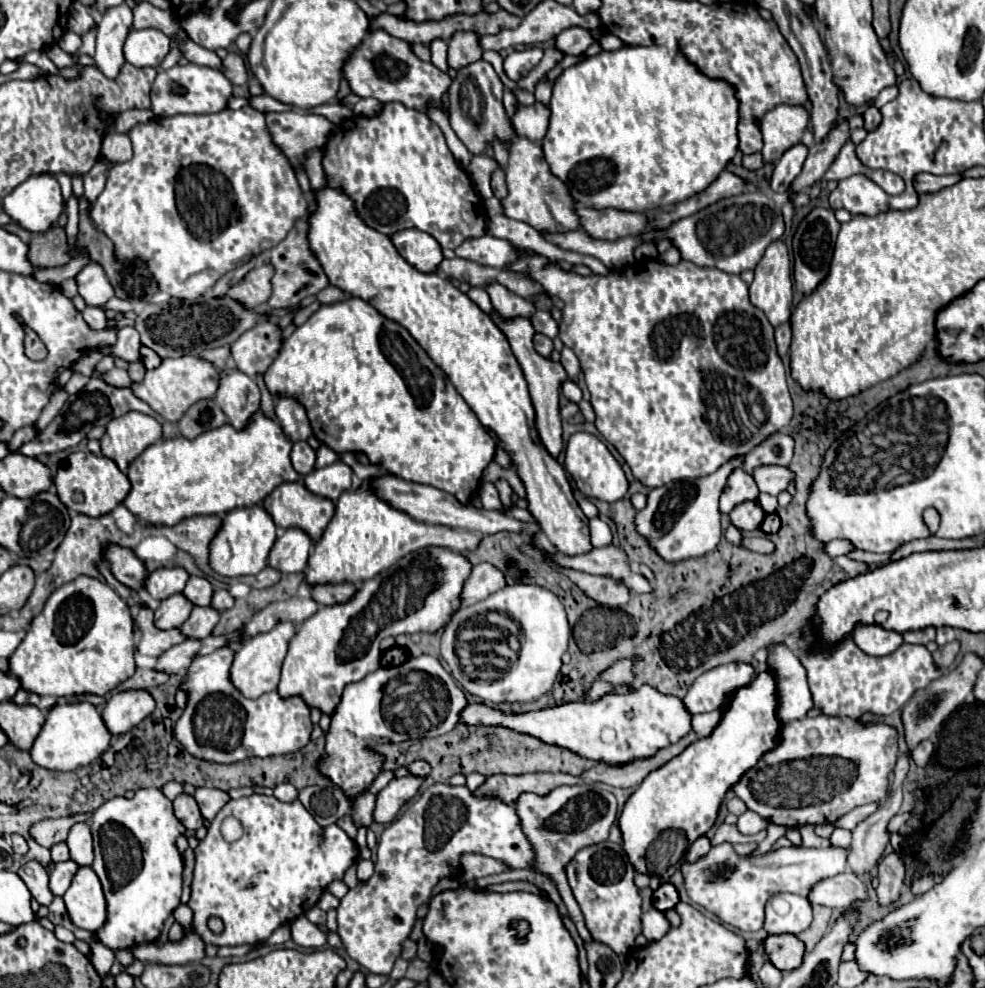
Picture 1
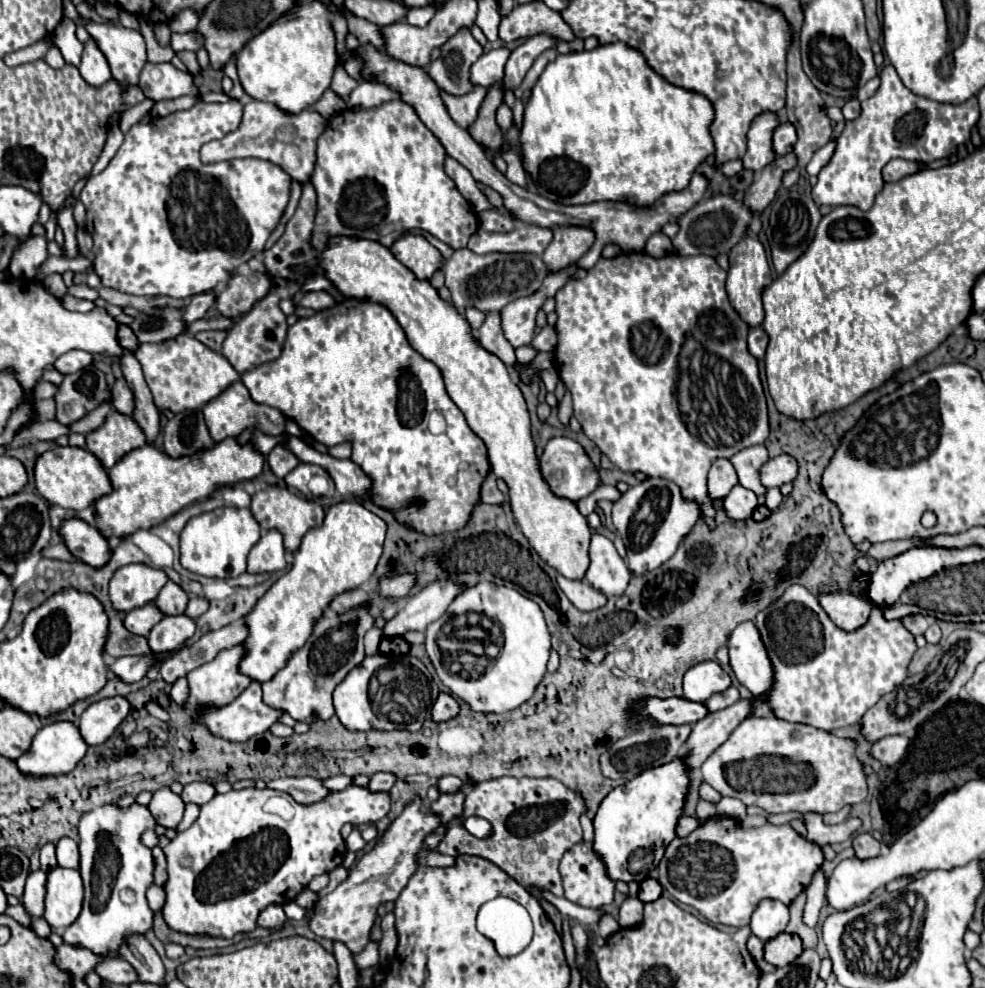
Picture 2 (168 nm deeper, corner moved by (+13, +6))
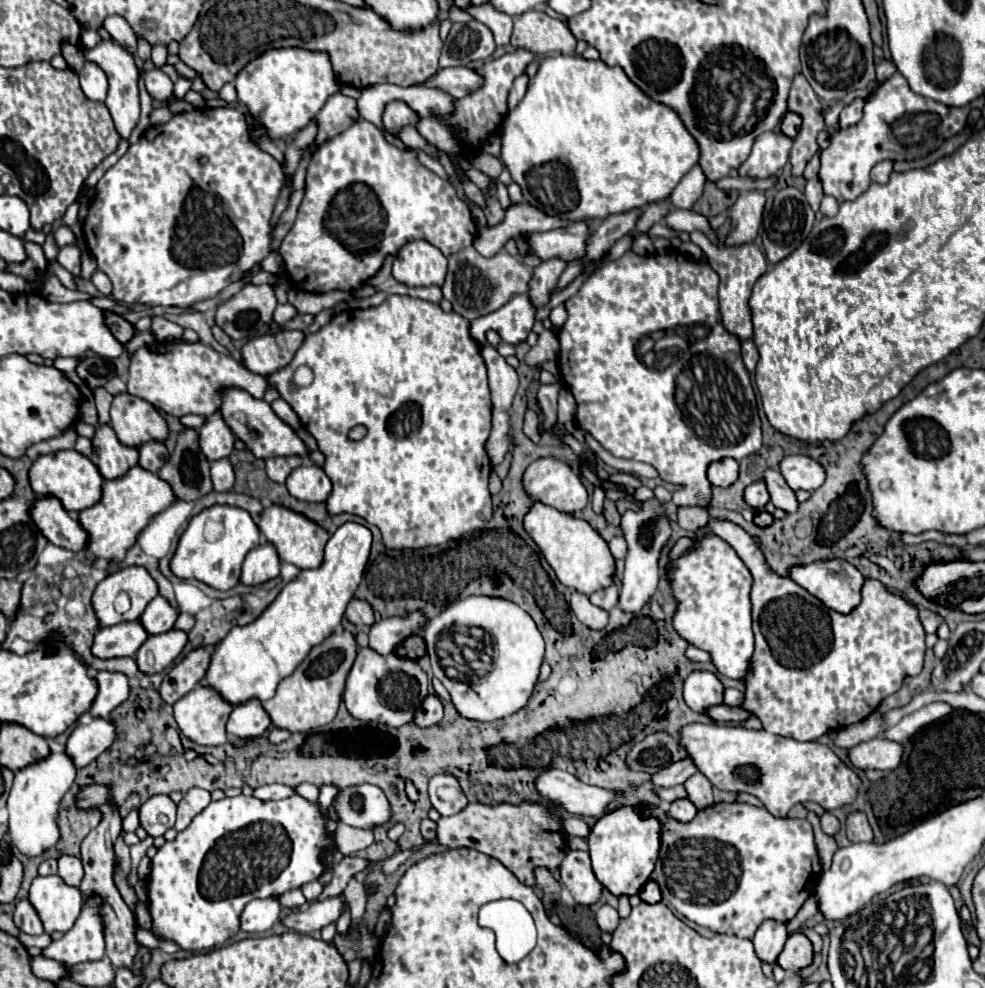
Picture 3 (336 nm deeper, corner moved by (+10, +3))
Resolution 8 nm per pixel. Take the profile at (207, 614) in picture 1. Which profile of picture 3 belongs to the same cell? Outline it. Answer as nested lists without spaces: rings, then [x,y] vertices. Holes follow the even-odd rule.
[[[169,630],[159,636],[151,636],[143,642],[143,648],[135,654],[135,662],[143,674],[163,672],[187,644],[187,634],[181,630]]]

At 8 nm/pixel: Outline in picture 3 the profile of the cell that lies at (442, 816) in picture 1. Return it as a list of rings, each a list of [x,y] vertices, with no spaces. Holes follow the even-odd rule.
[[[329,898],[323,902],[313,902],[307,906],[307,910],[293,910],[281,918],[281,924],[289,930],[309,934],[313,930],[321,930],[329,922],[335,922],[341,916],[343,910],[343,898]]]

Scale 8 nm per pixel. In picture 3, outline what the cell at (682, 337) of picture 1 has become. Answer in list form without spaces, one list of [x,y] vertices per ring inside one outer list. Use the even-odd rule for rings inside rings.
[[[627,250],[621,258],[605,262],[599,270],[595,270],[589,278],[585,278],[579,292],[565,302],[569,316],[567,316],[567,322],[563,324],[563,330],[557,336],[559,344],[561,344],[561,352],[559,352],[561,378],[565,380],[567,388],[575,396],[579,426],[583,430],[591,432],[595,436],[595,440],[605,450],[609,450],[613,456],[647,462],[659,470],[659,476],[665,482],[683,486],[679,492],[674,492],[672,495],[671,501],[674,506],[709,504],[711,502],[711,484],[707,480],[707,464],[713,460],[721,460],[725,456],[741,460],[745,456],[755,454],[761,448],[761,422],[759,422],[759,414],[757,414],[755,392],[753,392],[753,386],[749,380],[749,372],[745,370],[743,360],[741,360],[739,338],[731,336],[721,326],[717,288],[719,288],[719,276],[715,276],[715,270],[705,260],[695,262],[681,254],[639,256],[631,250]]]

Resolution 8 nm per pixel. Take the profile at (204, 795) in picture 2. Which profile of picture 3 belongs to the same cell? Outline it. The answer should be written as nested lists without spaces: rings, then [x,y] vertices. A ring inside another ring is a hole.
[[[191,788],[183,800],[177,804],[177,822],[175,822],[175,830],[185,830],[189,826],[189,822],[193,820],[195,814],[199,814],[205,806],[209,806],[211,796],[207,790],[203,788]]]

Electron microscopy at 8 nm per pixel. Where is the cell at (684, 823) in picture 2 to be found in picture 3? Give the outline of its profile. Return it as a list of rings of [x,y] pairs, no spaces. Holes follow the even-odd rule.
[[[683,798],[683,800],[675,800],[671,802],[671,808],[669,808],[669,816],[679,820],[679,822],[691,822],[697,814],[697,808],[691,804],[691,800]]]

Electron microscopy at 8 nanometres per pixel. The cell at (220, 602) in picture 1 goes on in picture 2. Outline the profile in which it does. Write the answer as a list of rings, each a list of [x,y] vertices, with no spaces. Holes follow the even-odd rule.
[[[192,597],[190,603],[188,603],[188,609],[186,609],[186,615],[192,617],[192,619],[198,619],[202,613],[206,613],[210,607],[210,603],[204,599],[204,597]]]

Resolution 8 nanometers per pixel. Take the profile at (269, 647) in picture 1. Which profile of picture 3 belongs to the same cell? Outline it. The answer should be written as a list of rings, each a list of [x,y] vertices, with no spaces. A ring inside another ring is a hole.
[[[197,684],[187,696],[177,700],[173,708],[177,726],[189,740],[201,746],[227,744],[225,722],[233,708],[213,688]]]

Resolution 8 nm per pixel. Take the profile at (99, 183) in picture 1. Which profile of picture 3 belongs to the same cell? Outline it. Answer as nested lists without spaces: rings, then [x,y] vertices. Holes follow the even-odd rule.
[[[65,246],[65,248],[61,248],[57,260],[59,260],[59,264],[61,264],[63,268],[67,268],[75,278],[81,274],[81,248],[79,248],[79,246]]]

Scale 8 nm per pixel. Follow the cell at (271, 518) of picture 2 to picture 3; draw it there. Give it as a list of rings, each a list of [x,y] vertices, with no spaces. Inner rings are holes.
[[[273,504],[273,506],[263,510],[259,528],[265,534],[267,542],[271,542],[275,546],[281,562],[295,564],[301,570],[319,568],[319,564],[323,564],[323,544],[327,544],[329,534],[319,524],[305,518],[303,514],[297,514],[297,512],[289,510],[289,508]]]

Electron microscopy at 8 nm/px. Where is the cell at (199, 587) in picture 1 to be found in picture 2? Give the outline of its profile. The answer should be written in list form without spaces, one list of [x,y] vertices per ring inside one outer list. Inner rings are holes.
[[[168,581],[154,601],[164,615],[180,615],[188,607],[188,593],[174,581]]]

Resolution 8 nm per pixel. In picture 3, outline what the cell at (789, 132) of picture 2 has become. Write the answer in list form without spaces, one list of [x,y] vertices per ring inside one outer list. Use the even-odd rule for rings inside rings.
[[[787,112],[785,118],[783,118],[783,124],[781,124],[781,130],[783,130],[783,134],[793,138],[799,132],[799,124],[801,124],[799,116],[795,116],[795,112]]]

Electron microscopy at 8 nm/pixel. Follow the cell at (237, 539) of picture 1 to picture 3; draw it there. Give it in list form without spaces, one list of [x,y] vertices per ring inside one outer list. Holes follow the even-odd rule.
[[[215,504],[211,508],[201,510],[189,520],[187,528],[179,538],[179,544],[169,562],[169,568],[181,580],[199,580],[215,590],[231,590],[233,586],[239,584],[243,558],[249,550],[253,550],[259,544],[259,536],[261,532],[247,510],[235,508],[229,504]],[[209,520],[217,520],[223,524],[223,534],[211,542],[205,538],[205,522]]]

